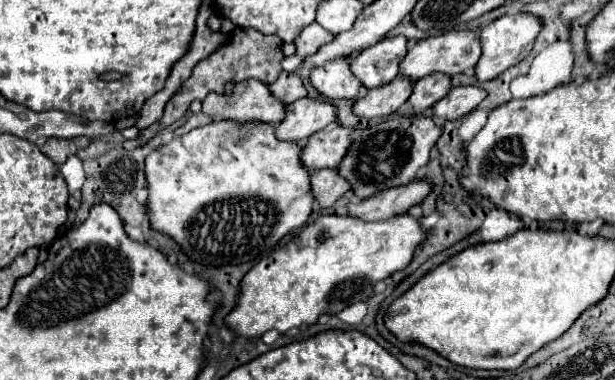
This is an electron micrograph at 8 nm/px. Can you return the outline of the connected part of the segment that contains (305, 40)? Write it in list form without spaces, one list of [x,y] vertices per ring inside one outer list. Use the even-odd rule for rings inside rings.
[[[313,22],[313,24],[305,26],[301,30],[301,34],[295,38],[295,54],[309,56],[309,54],[313,54],[313,50],[317,50],[317,46],[321,46],[321,42],[329,42],[329,38],[333,38],[333,34],[321,30],[321,26],[317,26]]]

